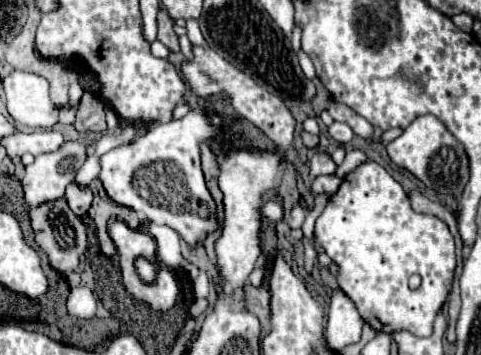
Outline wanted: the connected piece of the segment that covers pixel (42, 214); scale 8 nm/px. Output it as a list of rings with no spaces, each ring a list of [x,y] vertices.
[[[62,196],[60,200],[50,200],[36,208],[30,208],[28,216],[30,216],[30,226],[34,230],[34,240],[48,254],[50,266],[64,276],[74,272],[80,264],[80,256],[88,248],[88,240],[86,240],[86,228],[82,220],[68,208],[66,196]]]

